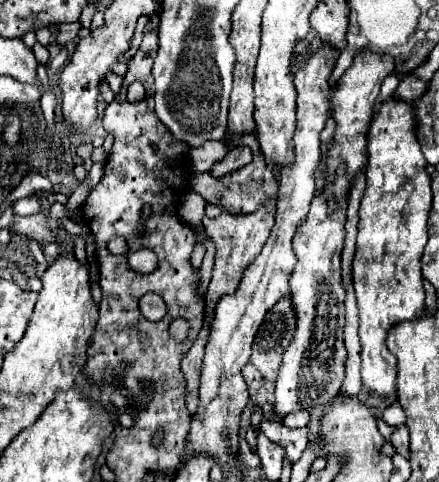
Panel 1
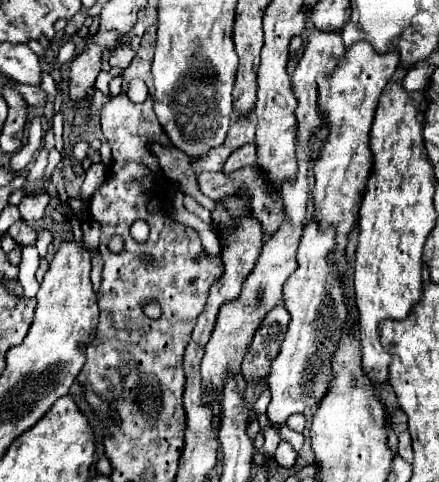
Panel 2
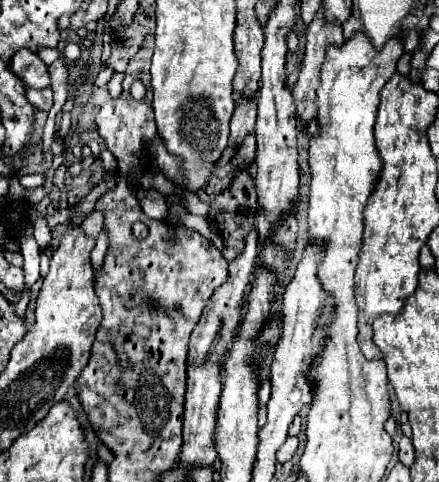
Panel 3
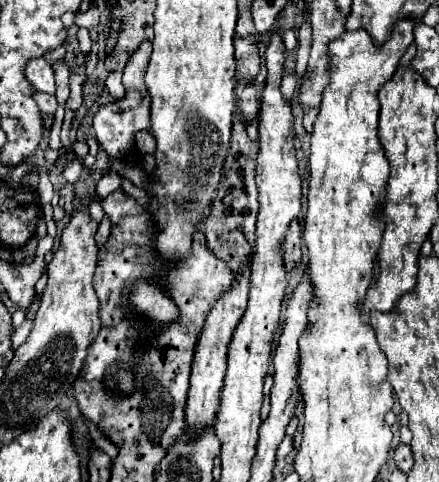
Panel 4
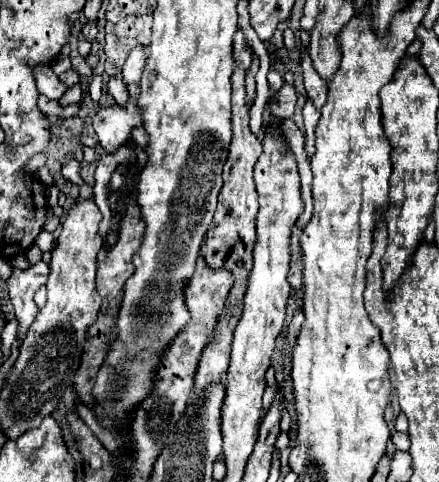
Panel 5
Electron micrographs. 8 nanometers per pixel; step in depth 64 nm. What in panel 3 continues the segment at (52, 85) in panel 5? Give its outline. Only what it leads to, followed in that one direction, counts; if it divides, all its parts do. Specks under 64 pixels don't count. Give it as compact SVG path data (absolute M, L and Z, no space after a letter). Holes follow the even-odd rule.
M20 48L8 62L12 72L30 88L48 88L50 86L50 76L44 66L44 62L30 52L28 48Z

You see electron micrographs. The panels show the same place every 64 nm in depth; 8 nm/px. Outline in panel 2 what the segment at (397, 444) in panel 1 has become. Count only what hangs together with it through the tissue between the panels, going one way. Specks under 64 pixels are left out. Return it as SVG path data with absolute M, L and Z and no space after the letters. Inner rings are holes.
M400 432L398 434L398 454L406 462L412 462L412 446L410 446L410 434L408 432Z

